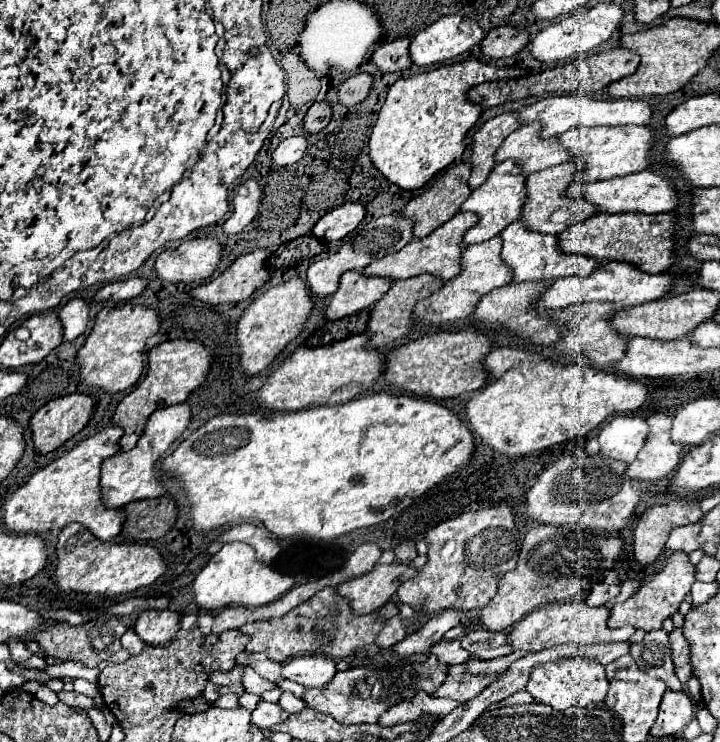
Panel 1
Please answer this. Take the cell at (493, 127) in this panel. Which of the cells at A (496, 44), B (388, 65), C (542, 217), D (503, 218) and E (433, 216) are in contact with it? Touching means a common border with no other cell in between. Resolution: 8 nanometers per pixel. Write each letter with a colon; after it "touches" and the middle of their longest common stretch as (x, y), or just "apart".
A: apart
B: apart
C: apart
D: touches (486, 178)
E: touches (469, 175)

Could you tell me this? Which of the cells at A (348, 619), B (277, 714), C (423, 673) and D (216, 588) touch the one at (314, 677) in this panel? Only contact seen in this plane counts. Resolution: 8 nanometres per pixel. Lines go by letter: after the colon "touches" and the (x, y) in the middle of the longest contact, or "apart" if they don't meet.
A: touches (312, 653)
B: apart
C: touches (323, 685)
D: apart

